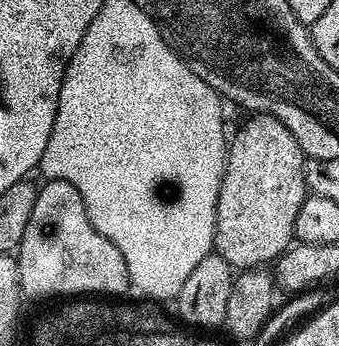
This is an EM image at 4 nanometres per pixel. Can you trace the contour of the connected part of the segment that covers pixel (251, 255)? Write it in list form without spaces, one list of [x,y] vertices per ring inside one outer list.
[[[257,113],[249,116],[250,120],[239,129],[233,132],[232,138],[228,143],[226,152],[226,168],[224,169],[224,177],[220,185],[220,197],[216,205],[216,229],[214,230],[214,251],[222,258],[225,263],[230,264],[234,269],[258,269],[263,265],[270,265],[277,260],[278,256],[291,246],[294,239],[294,222],[296,221],[296,213],[300,213],[300,205],[304,205],[307,197],[306,190],[306,161],[307,156],[303,155],[300,145],[296,141],[296,137],[292,137],[292,133],[288,133],[288,129],[282,124],[275,115],[259,115]]]

